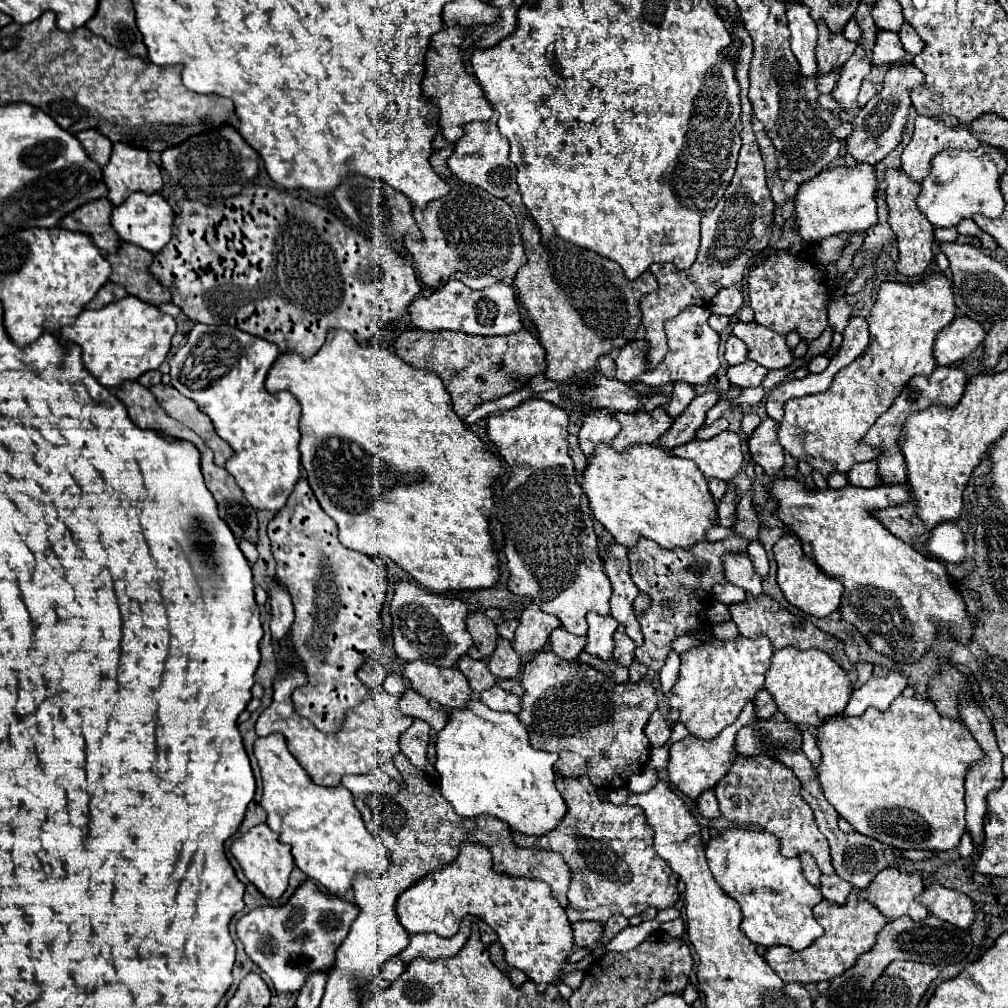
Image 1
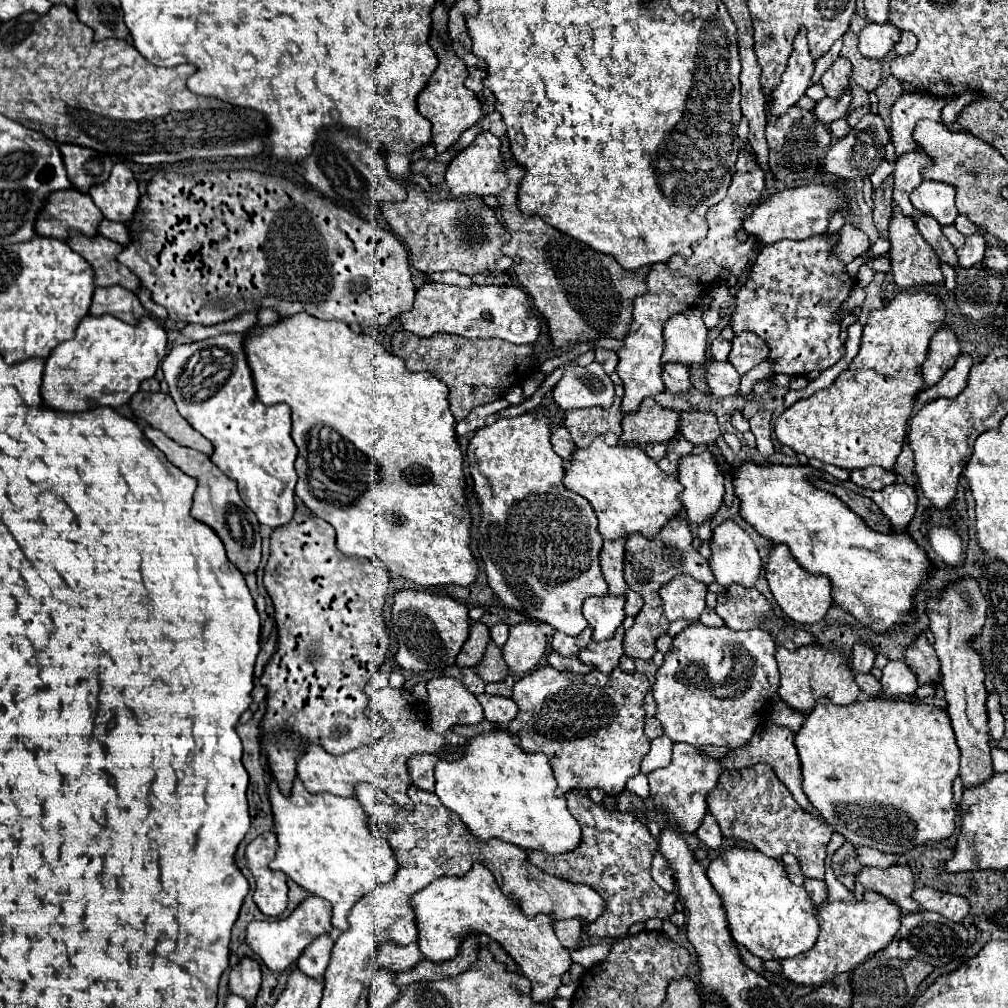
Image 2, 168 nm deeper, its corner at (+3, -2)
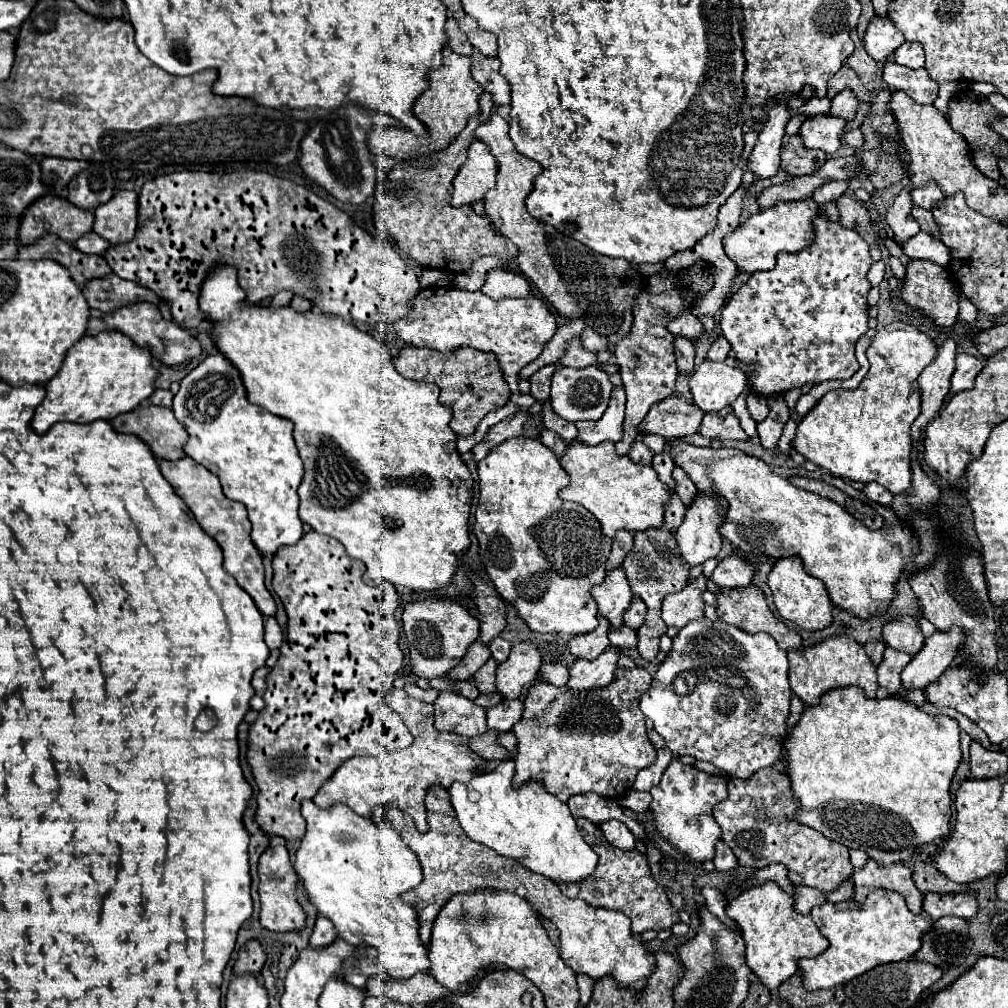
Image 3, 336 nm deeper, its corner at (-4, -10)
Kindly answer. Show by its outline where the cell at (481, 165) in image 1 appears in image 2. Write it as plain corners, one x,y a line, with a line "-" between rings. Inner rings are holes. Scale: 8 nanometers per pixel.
483,130
465,150
461,150
451,160
445,172
445,180
451,194
455,196
461,196
461,194
499,196
509,186
509,176
503,168
505,168
505,156
501,154
501,140
493,132

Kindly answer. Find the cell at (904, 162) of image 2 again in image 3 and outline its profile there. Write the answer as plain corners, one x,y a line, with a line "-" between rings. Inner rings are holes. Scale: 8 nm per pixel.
902,190
894,204
890,206
890,210
886,212
886,222
894,232
894,242
898,246
902,246
904,242
908,242
912,236
916,236
920,232
918,222
914,222
910,218
910,210
912,210
912,198
910,198
910,190

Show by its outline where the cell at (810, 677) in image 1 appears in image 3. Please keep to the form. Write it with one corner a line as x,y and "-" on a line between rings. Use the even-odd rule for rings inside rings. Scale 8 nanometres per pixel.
846,634
830,636
810,648
790,650
788,660
790,660
790,688
806,706
818,704
818,698
824,694
824,690
856,686
856,684
866,692
868,698
876,698
878,690
876,666
868,658
864,646
858,644
852,636

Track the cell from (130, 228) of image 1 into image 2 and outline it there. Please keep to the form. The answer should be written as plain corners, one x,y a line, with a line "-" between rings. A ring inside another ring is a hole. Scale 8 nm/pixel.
105,218
105,220
99,224
99,234
101,234
101,236
107,236
109,240
119,242
119,244
123,244
123,246
127,246
129,242
133,242
131,228
129,228
129,224
125,224
125,222
113,222
113,220
107,220
107,218

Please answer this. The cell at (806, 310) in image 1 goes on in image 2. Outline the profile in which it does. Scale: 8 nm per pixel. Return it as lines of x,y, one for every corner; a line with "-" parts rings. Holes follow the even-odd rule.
815,236
801,242
795,240
779,240
767,244
759,254
751,272
735,296
735,310
731,314
733,332
751,330
765,340
771,348
769,358
775,362
773,372
783,372
789,376
805,376
811,372
821,372
833,366
843,356
843,344
839,340
839,322
835,322
835,314
841,310
841,304
851,294
855,282
847,276
845,266
829,254
835,244
833,236

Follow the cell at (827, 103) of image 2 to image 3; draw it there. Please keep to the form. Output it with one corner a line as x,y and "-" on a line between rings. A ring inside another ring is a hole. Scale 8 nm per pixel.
808,116
800,126
800,136
804,148
824,150
826,154
834,154
842,144
842,132
846,122
834,116

